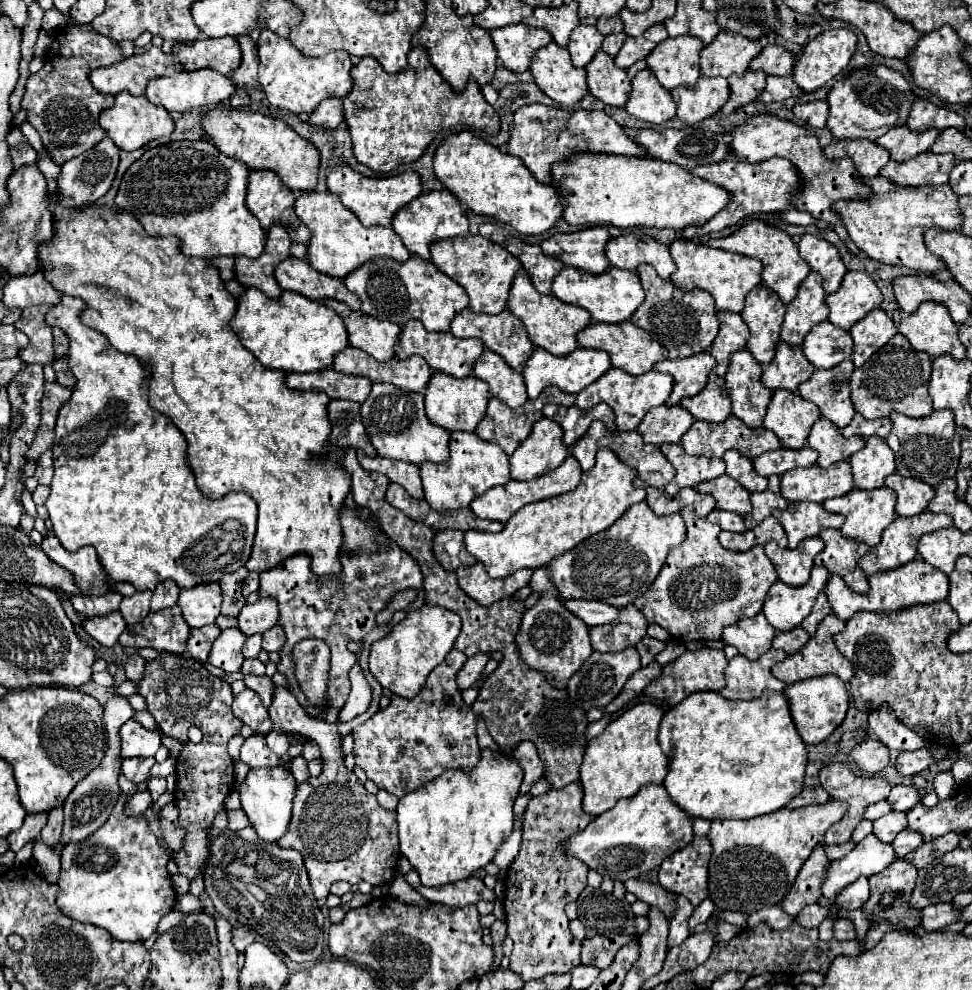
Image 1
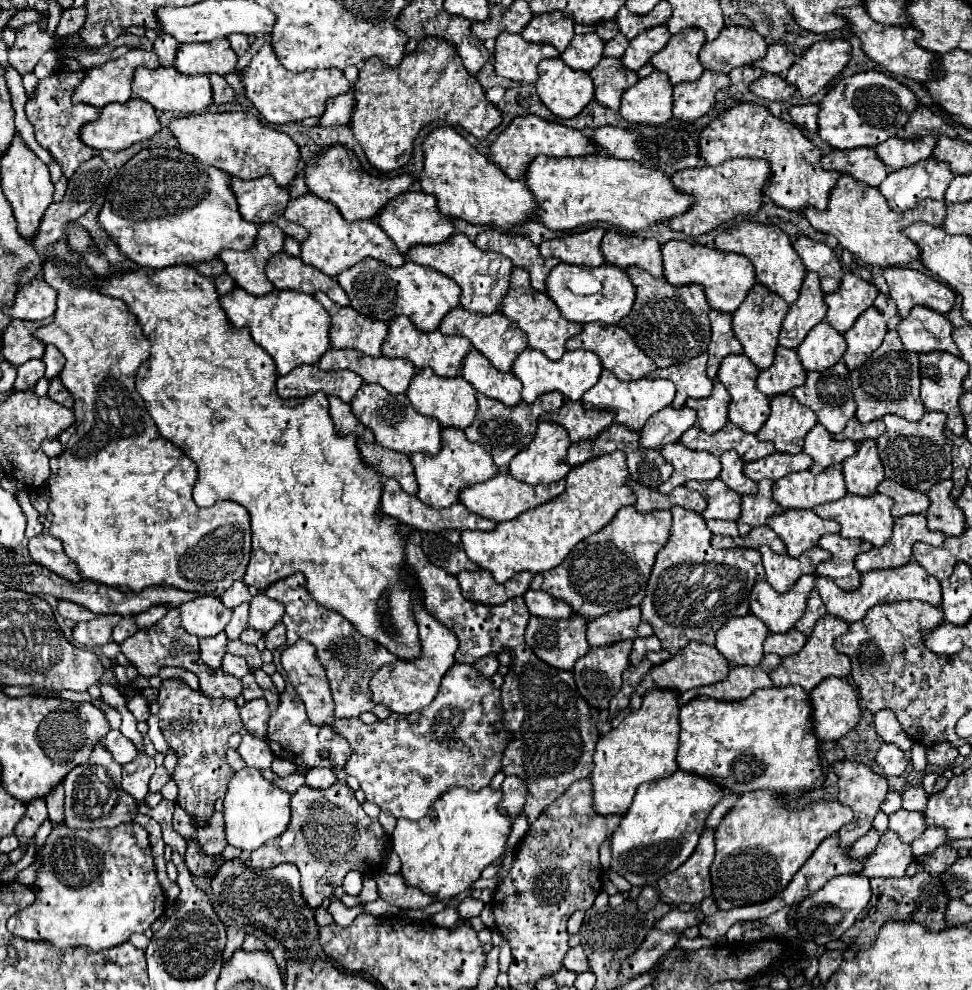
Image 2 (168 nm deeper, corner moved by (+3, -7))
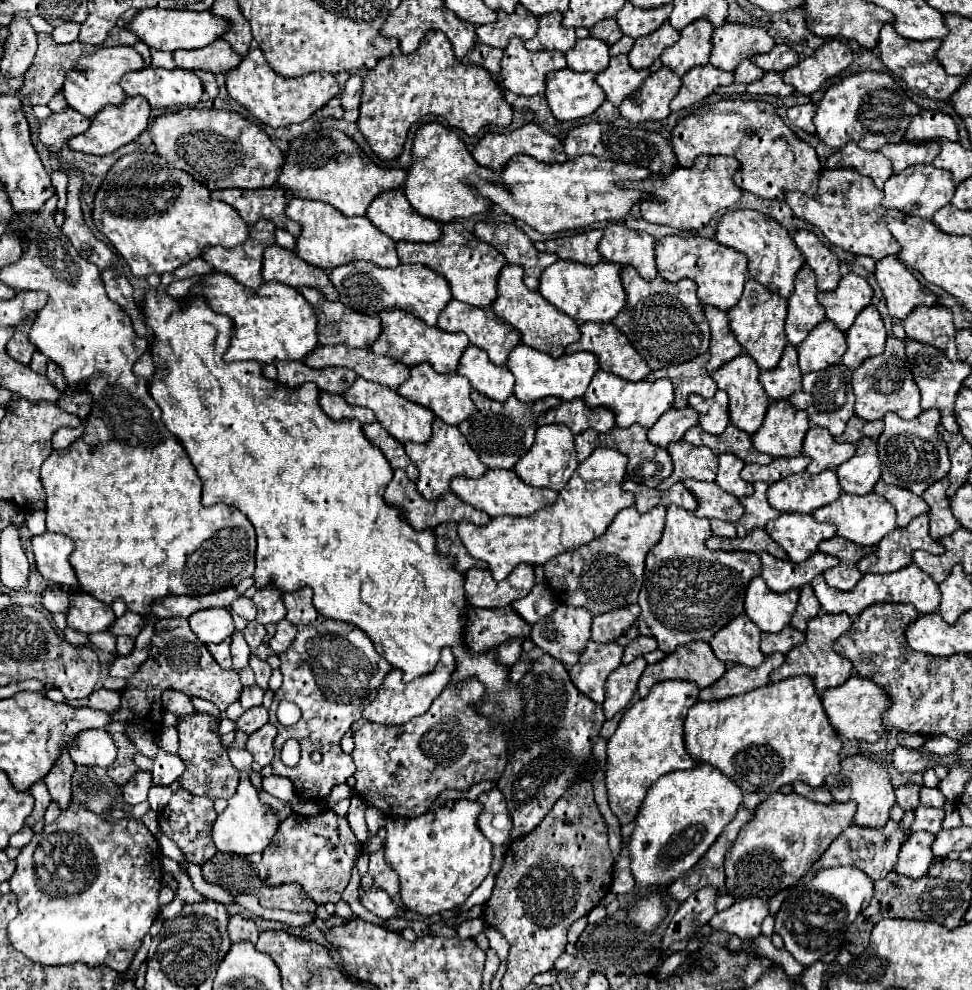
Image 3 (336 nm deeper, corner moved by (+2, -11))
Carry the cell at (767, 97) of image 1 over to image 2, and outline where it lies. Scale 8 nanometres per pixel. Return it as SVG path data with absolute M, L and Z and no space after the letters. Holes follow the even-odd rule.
M763 74L757 82L751 84L751 92L765 100L791 100L795 94L795 86L787 84L777 74Z

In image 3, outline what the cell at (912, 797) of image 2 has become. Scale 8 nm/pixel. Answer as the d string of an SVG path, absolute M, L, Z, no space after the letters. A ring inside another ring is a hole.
M922 786L922 790L920 790L920 804L922 806L940 808L940 806L946 804L946 798L944 798L944 794L938 788L926 788L926 786Z

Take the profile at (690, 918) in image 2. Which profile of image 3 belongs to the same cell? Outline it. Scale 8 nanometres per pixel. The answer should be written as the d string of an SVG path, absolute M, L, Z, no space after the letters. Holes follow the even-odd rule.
M746 898L736 902L728 910L714 914L710 920L716 930L726 930L740 938L756 938L760 934L760 924L768 916L768 904L760 898Z

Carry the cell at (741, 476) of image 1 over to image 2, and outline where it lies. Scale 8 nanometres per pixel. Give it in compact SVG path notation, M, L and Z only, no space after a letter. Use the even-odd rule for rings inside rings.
M725 452L721 454L721 464L723 464L723 470L721 470L721 480L731 488L735 490L737 494L745 496L745 494L755 494L757 492L757 482L749 480L745 474L743 474L743 466L745 462L739 458L737 452Z

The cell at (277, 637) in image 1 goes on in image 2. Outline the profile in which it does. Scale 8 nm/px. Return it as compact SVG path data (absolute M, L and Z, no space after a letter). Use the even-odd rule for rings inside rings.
M279 622L265 634L265 648L273 652L283 644L285 644L285 626Z

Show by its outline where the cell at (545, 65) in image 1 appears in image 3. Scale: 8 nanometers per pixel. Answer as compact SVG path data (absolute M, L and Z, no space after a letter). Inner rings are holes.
M570 68L548 74L544 96L554 118L562 122L590 116L606 100L604 90L596 84L596 74L578 74Z

